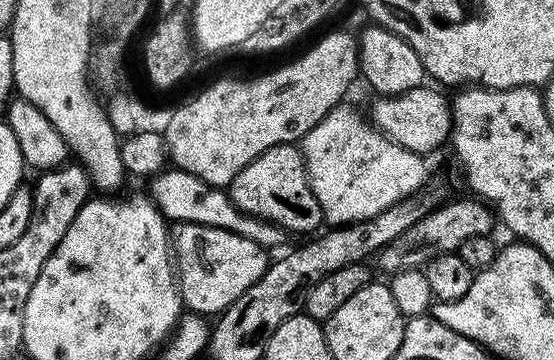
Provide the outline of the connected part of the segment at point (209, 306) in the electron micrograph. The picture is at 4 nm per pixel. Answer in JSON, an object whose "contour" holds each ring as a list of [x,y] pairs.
{"contour":[[[181,225],[170,242],[180,301],[191,313],[219,315],[259,280],[270,265],[265,247],[229,230]]]}

